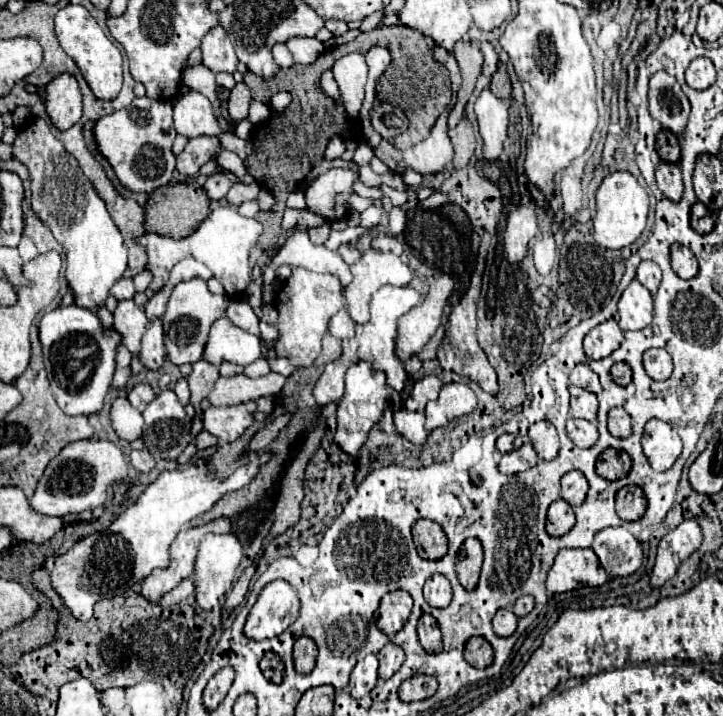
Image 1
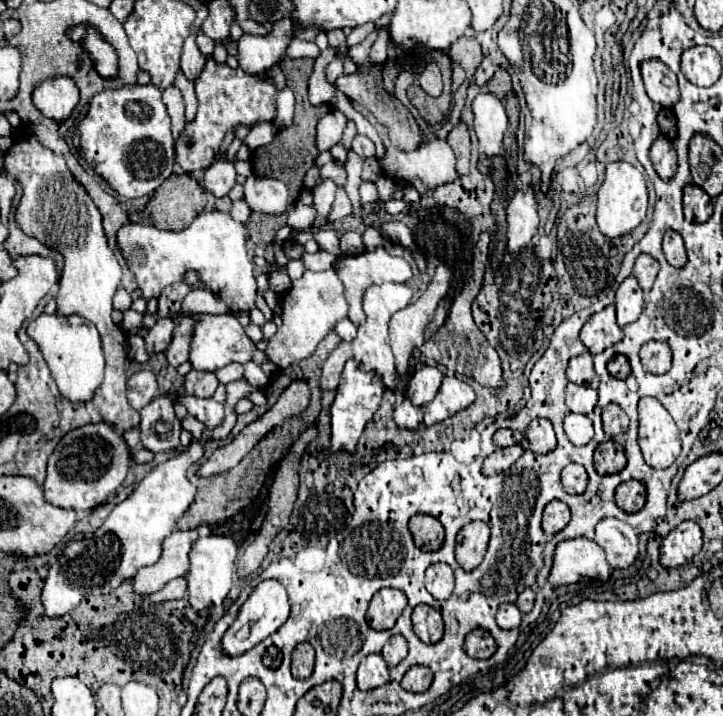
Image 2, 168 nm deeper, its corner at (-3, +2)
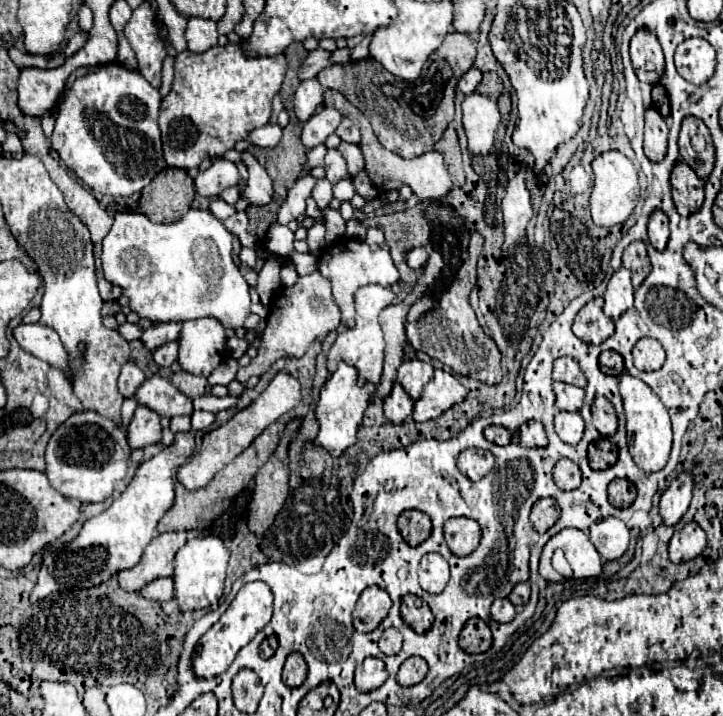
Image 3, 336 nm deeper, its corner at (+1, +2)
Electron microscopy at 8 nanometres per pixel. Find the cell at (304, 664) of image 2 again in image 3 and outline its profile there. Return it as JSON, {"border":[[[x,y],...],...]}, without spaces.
{"border":[[[302,653],[288,655],[282,679],[288,687],[300,687],[304,683],[304,679],[306,679],[306,661],[304,661]]]}

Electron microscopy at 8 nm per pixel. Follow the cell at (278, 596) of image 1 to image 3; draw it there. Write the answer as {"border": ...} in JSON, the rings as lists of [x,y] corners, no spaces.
{"border":[[[264,581],[246,583],[238,591],[236,599],[230,603],[226,613],[220,617],[220,621],[198,641],[194,657],[194,673],[198,677],[216,677],[224,673],[238,655],[238,651],[244,645],[248,645],[254,639],[254,635],[260,629],[264,629],[264,625],[268,625],[270,619],[272,619],[272,591],[268,589],[268,585],[264,585]]]}

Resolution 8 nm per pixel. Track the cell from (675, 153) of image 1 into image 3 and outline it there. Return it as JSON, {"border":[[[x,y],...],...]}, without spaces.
{"border":[[[656,83],[652,87],[652,101],[654,101],[654,107],[662,113],[662,115],[668,115],[670,113],[670,105],[668,105],[668,95],[664,91],[664,87],[660,83]]]}

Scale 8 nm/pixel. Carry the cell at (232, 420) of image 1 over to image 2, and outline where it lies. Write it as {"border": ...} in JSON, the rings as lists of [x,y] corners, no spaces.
{"border":[[[174,393],[172,399],[184,403],[188,413],[194,415],[198,421],[202,421],[210,429],[218,427],[224,419],[224,409],[214,399],[200,399],[200,397],[194,397],[194,395],[184,395],[184,399],[182,399],[182,393]]]}

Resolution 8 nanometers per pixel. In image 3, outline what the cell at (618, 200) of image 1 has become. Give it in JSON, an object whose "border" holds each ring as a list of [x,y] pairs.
{"border":[[[608,151],[594,159],[592,169],[594,169],[594,189],[590,197],[590,211],[592,211],[594,223],[600,227],[614,227],[624,223],[632,215],[640,197],[638,173],[632,161],[618,151]]]}

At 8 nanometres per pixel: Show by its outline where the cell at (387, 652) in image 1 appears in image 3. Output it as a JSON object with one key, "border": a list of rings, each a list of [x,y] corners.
{"border":[[[394,627],[386,629],[378,641],[378,647],[384,655],[396,655],[402,649],[402,633]]]}

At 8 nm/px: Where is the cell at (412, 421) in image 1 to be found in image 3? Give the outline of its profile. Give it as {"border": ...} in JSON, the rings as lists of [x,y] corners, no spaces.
{"border":[[[394,383],[392,393],[384,399],[384,415],[394,425],[400,425],[412,415],[412,409],[414,409],[414,401],[408,397],[408,393],[402,389],[400,383]]]}

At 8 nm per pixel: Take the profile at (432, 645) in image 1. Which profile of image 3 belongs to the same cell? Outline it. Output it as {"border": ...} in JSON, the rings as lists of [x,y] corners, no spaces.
{"border":[[[406,595],[402,599],[402,619],[416,633],[426,633],[434,623],[434,615],[432,615],[430,607],[416,595]]]}

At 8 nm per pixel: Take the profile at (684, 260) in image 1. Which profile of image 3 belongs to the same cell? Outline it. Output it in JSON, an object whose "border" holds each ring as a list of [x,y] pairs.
{"border":[[[656,209],[650,217],[648,223],[648,237],[650,237],[650,245],[658,251],[664,251],[668,245],[668,237],[670,237],[670,229],[668,229],[668,217]]]}

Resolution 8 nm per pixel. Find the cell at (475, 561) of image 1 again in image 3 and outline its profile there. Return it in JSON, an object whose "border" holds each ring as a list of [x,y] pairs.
{"border":[[[454,517],[444,525],[444,537],[456,557],[468,557],[480,543],[480,525],[468,517]]]}

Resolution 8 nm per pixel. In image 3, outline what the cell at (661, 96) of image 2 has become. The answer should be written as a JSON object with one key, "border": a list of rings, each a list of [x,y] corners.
{"border":[[[640,29],[632,37],[630,57],[634,71],[642,83],[650,83],[650,85],[660,83],[664,73],[664,55],[658,39],[650,31]]]}

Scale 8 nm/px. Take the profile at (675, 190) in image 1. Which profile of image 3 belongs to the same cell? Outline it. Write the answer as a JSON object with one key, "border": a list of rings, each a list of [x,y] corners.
{"border":[[[656,109],[646,111],[646,135],[644,135],[644,153],[646,157],[656,163],[664,159],[668,149],[668,125],[664,117]]]}

